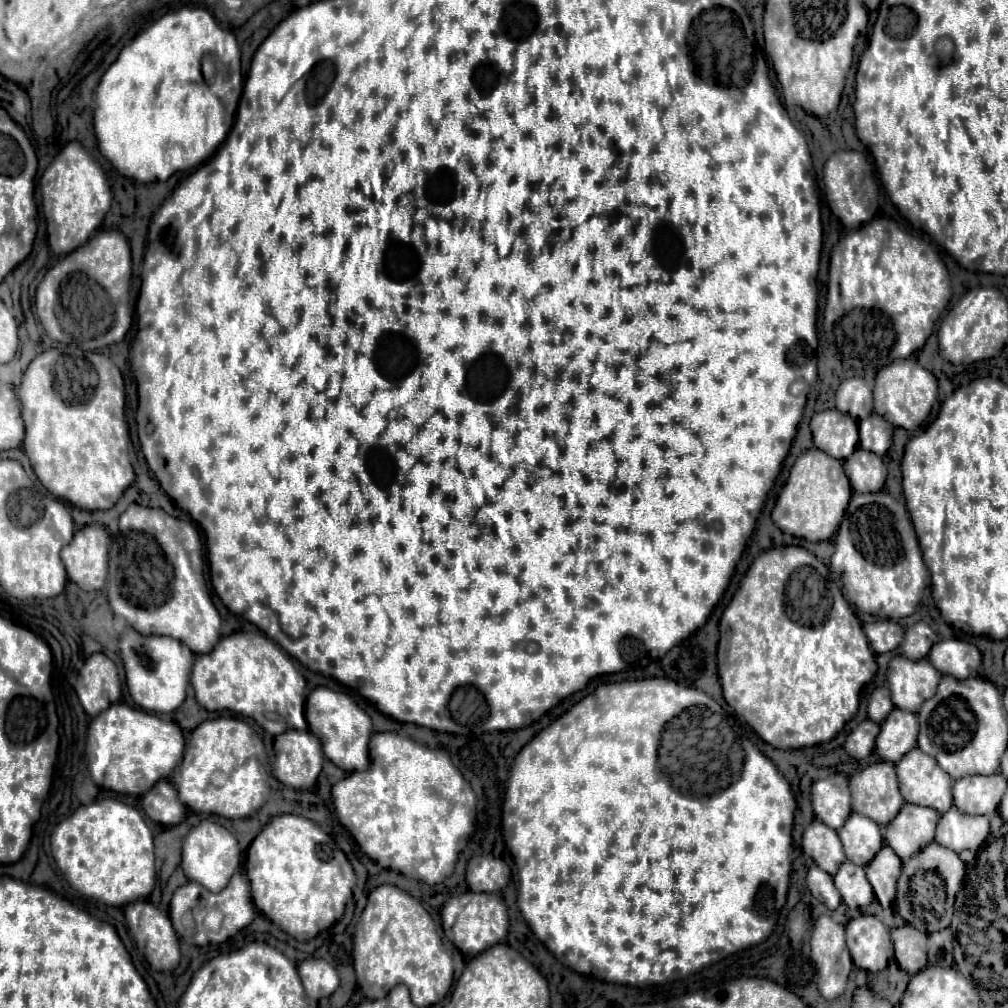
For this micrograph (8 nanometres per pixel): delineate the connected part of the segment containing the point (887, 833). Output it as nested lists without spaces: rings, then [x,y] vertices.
[[[903,804],[899,816],[885,826],[883,838],[893,852],[907,862],[915,852],[921,852],[935,838],[935,826],[939,820],[939,812],[933,808]]]

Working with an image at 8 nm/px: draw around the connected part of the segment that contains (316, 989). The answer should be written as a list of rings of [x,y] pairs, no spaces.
[[[307,958],[299,964],[299,976],[303,980],[307,996],[319,1000],[323,996],[331,996],[339,986],[337,970],[321,960],[321,958]]]

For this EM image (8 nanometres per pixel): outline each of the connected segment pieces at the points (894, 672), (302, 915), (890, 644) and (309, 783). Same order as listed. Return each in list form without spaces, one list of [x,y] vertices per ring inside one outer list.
[[[895,656],[887,670],[887,688],[897,708],[907,712],[919,712],[921,704],[937,690],[941,674],[929,660],[907,660]]]
[[[295,814],[275,816],[251,842],[247,850],[245,872],[251,882],[253,904],[281,930],[297,940],[315,938],[319,932],[327,930],[333,922],[343,916],[345,904],[351,898],[351,888],[355,884],[355,872],[349,864],[349,884],[347,884],[347,858],[335,844],[335,840],[321,830],[319,824]]]
[[[879,620],[873,624],[865,624],[865,634],[869,638],[871,648],[877,654],[895,650],[903,640],[903,628],[893,620]]]
[[[287,730],[275,738],[275,768],[273,774],[285,786],[309,790],[315,786],[323,764],[321,744],[311,732]]]

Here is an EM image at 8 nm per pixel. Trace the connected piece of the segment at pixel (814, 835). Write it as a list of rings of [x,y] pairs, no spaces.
[[[813,820],[803,832],[803,852],[811,856],[819,868],[835,876],[839,866],[845,862],[841,840],[833,828],[827,828],[821,820]]]

